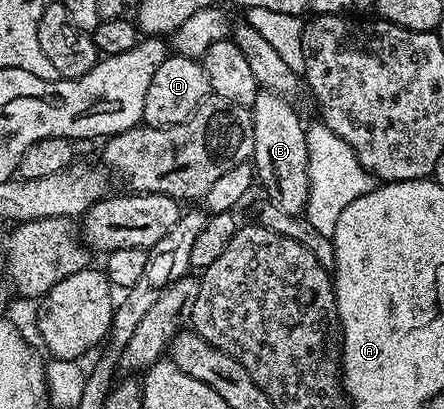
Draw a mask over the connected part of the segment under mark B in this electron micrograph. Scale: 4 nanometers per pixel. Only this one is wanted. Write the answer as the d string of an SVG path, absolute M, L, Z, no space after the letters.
M272 90L258 91L253 99L253 129L255 146L251 164L256 179L269 192L274 192L275 200L289 215L300 217L305 211L306 196L309 193L307 174L307 140L305 124L297 117L297 112L285 101L282 93Z

